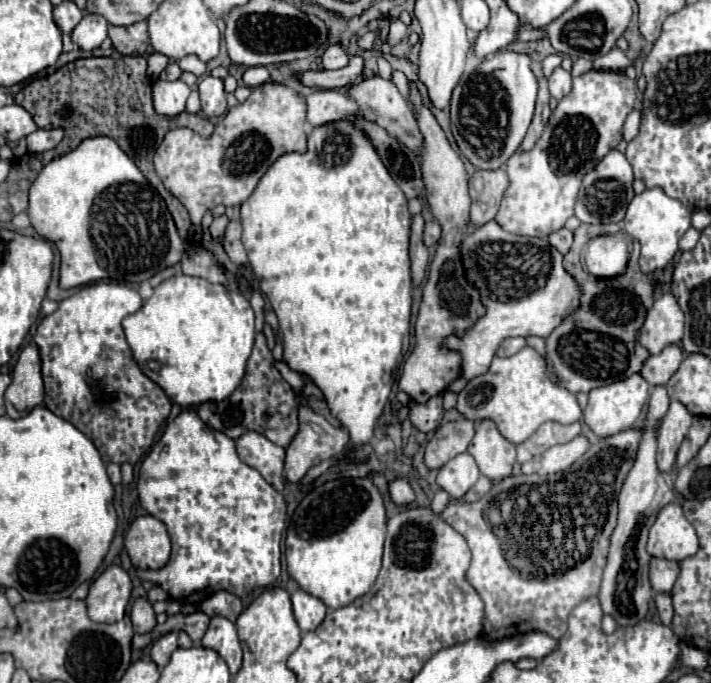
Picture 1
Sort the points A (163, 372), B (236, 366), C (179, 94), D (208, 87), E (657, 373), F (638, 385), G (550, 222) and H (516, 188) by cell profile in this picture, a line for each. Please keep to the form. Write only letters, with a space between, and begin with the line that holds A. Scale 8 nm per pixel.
A B
C
D
E
F
G H

